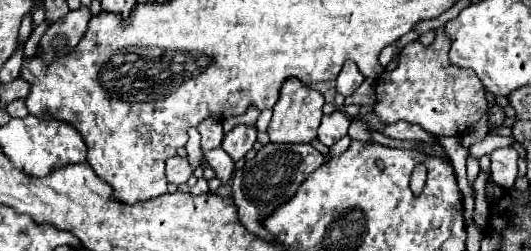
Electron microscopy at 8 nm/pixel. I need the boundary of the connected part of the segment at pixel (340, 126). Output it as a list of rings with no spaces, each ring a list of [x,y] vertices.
[[[335,111],[331,115],[323,115],[323,121],[317,129],[317,137],[321,139],[321,143],[325,143],[327,147],[331,147],[333,143],[337,143],[343,135],[347,135],[347,127],[349,127],[349,117],[341,111]]]

